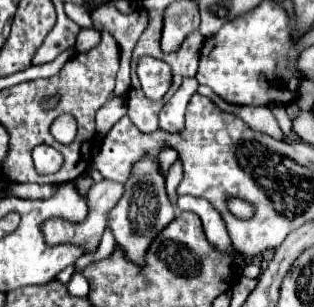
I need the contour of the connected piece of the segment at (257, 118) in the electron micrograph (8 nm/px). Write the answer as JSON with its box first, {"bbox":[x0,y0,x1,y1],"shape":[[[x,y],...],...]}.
{"bbox":[218,98,284,140],"shape":[[[222,98],[218,100],[218,106],[220,110],[224,112],[232,112],[236,114],[238,118],[242,118],[252,130],[258,130],[258,132],[264,132],[264,134],[270,134],[272,138],[276,140],[282,140],[284,134],[276,122],[276,118],[272,116],[272,112],[264,106],[230,106],[226,102],[222,102]]]}

